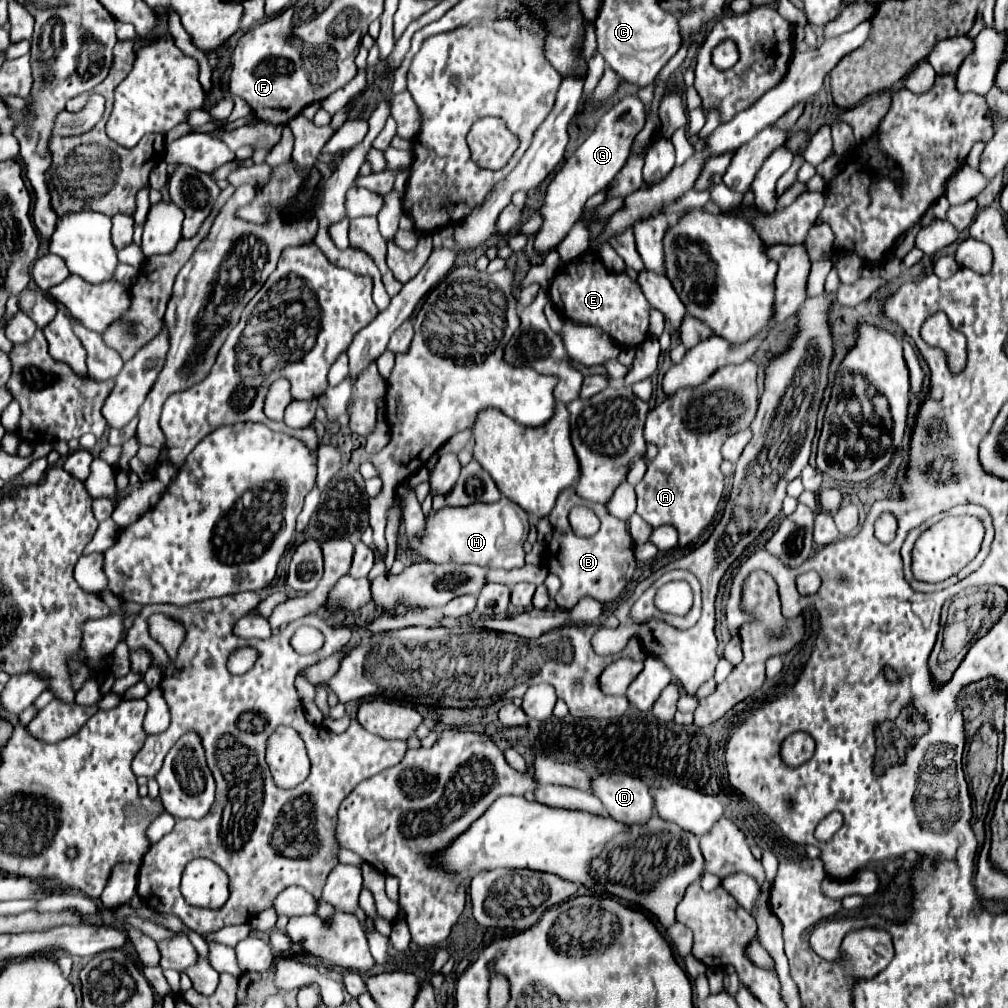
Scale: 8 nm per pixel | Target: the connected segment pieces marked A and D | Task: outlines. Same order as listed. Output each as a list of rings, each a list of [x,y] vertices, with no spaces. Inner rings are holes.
[[[744,361],[742,365],[722,367],[716,371],[712,379],[702,383],[702,387],[682,389],[672,397],[666,397],[658,407],[648,413],[644,437],[648,443],[656,443],[658,455],[648,463],[648,471],[644,473],[642,481],[636,485],[638,507],[636,513],[646,519],[652,527],[660,525],[674,525],[680,533],[680,545],[688,545],[700,537],[700,533],[712,523],[718,503],[724,493],[724,475],[720,471],[722,465],[722,443],[742,431],[748,429],[754,415],[758,411],[758,385],[756,385],[756,363]]]
[[[606,773],[594,779],[594,795],[602,799],[604,811],[624,825],[644,825],[654,813],[652,791],[642,779],[626,773]]]

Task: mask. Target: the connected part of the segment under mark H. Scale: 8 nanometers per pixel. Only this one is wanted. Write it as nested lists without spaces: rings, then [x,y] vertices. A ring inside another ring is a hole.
[[[502,497],[498,503],[472,503],[464,507],[444,505],[426,517],[422,537],[410,539],[410,549],[430,563],[474,563],[490,569],[520,569],[524,567],[522,543],[528,535],[528,515],[516,503]]]

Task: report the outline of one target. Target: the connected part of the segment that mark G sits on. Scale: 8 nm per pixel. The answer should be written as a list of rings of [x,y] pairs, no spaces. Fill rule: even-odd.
[[[624,97],[600,117],[596,131],[576,149],[576,153],[564,163],[564,167],[554,175],[554,179],[548,185],[546,201],[542,207],[544,223],[536,233],[536,241],[534,241],[536,251],[542,253],[558,247],[562,239],[568,235],[568,231],[572,229],[572,225],[580,219],[588,197],[608,187],[608,183],[624,167],[636,135],[644,127],[644,119],[646,119],[646,111],[638,97]]]

